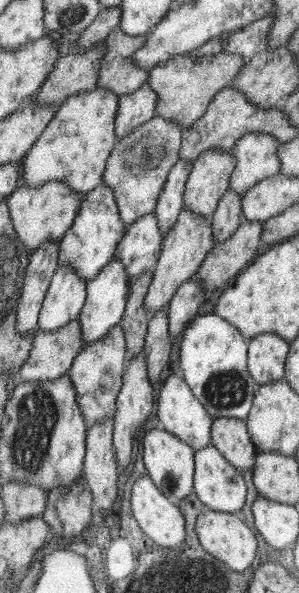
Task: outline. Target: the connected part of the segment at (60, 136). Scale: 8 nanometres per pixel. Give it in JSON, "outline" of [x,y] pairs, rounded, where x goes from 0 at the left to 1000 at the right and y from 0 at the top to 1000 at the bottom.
{"outline":[[[324,145],[314,152],[231,162],[70,272],[84,314],[124,315],[154,305],[204,304],[254,324],[288,327],[338,312],[361,270],[398,236],[388,229],[395,189],[398,160],[358,148]]]}

